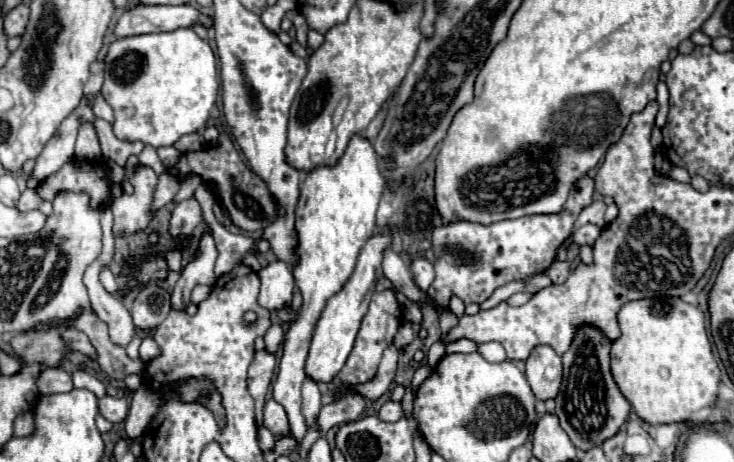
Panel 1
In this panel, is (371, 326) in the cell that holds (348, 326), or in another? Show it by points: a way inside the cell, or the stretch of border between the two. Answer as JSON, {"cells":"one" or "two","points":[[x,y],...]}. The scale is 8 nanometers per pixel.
{"cells":"two","points":[[337,377],[344,363],[346,363],[348,355],[352,352],[362,319],[368,312],[370,301],[375,292]]}

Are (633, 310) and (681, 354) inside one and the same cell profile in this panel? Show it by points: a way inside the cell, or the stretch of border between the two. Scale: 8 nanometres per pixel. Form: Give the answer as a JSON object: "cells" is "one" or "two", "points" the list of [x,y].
{"cells":"one","points":[[660,330]]}

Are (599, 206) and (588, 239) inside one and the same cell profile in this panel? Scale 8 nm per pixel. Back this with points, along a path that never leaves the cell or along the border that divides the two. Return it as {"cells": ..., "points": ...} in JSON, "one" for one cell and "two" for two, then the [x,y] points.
{"cells":"two","points":[[574,241],[573,237],[575,232],[584,225],[594,224],[602,228]]}

